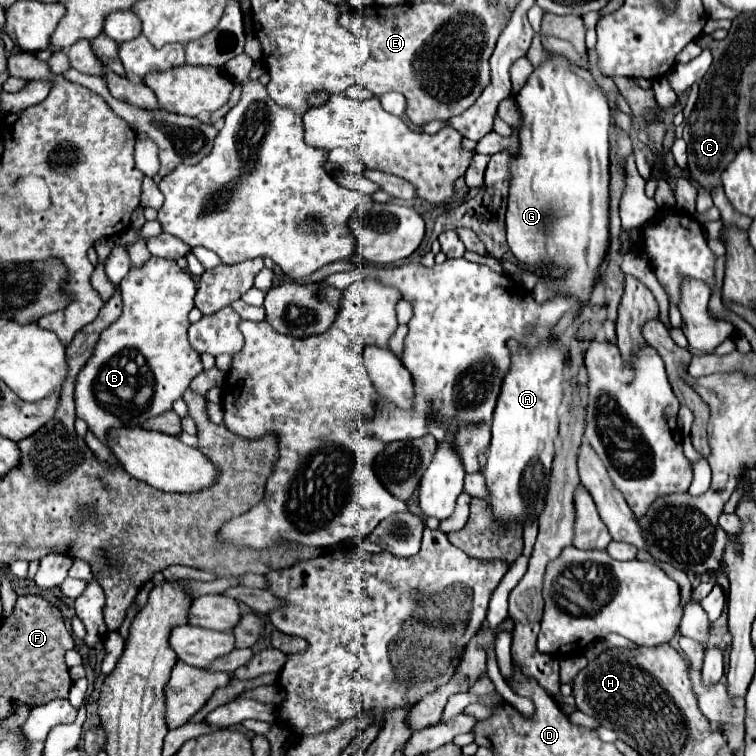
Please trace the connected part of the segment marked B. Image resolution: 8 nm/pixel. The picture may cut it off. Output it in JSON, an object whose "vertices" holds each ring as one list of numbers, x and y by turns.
{"vertices":[[152,255,142,267,130,267,128,275,120,283,124,309,118,321,114,321,104,333,100,335,98,343,94,345,92,357,84,365,84,369,76,377,76,415,88,423,88,429,106,443,106,435,110,429,118,427,140,427,146,419,160,415,172,409,176,399,188,389,188,383,204,369,200,355,188,343,188,313,194,307,194,293,196,285,192,277,178,267,176,261,168,261,162,257]]}

